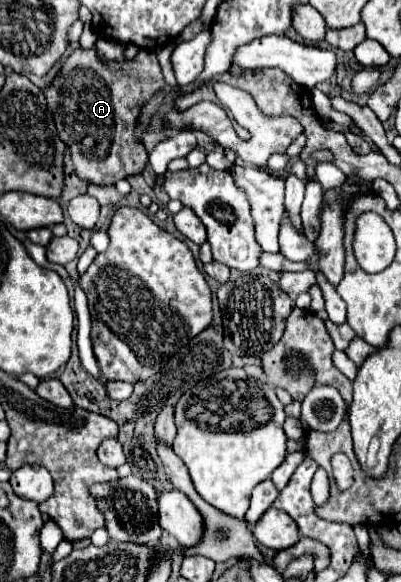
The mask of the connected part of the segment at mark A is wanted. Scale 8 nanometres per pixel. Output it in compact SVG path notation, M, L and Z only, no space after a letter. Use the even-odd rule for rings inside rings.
M96 48L76 50L64 62L62 72L52 86L44 90L60 138L70 146L74 170L92 184L114 184L144 170L148 154L144 144L134 140L134 122L140 106L160 88L164 78L156 52L140 50L130 62L104 66L96 58Z

